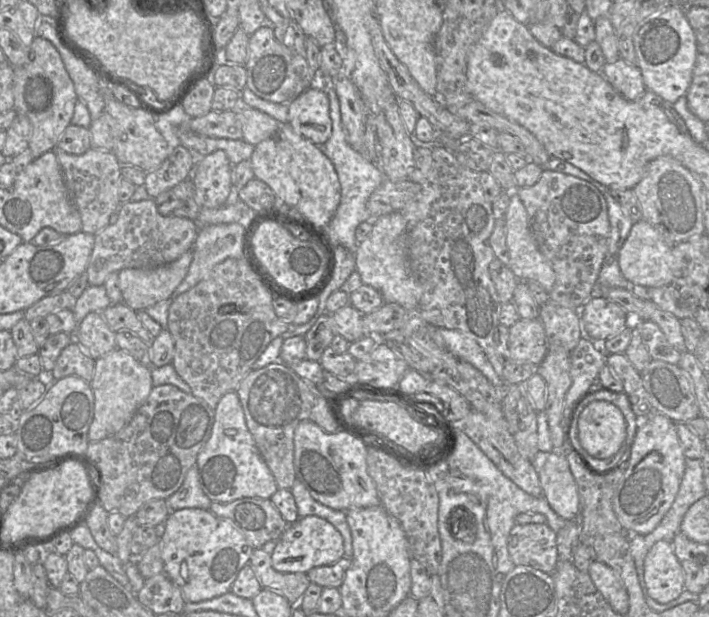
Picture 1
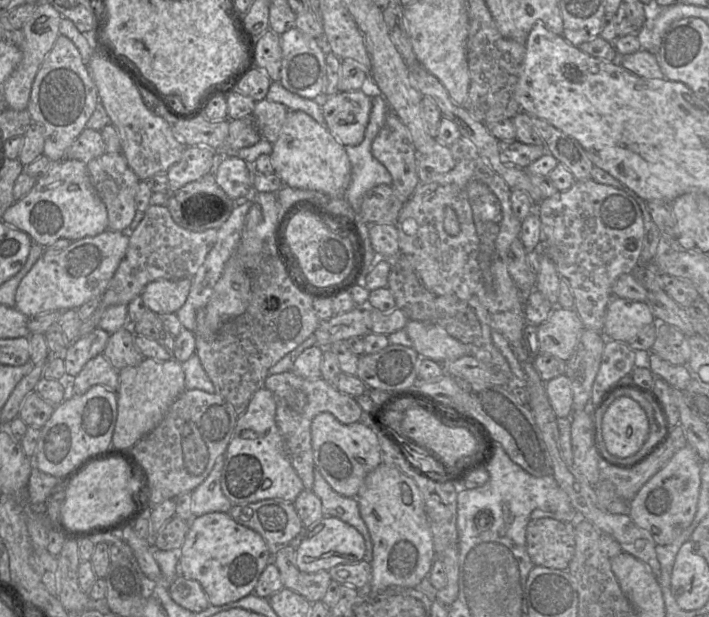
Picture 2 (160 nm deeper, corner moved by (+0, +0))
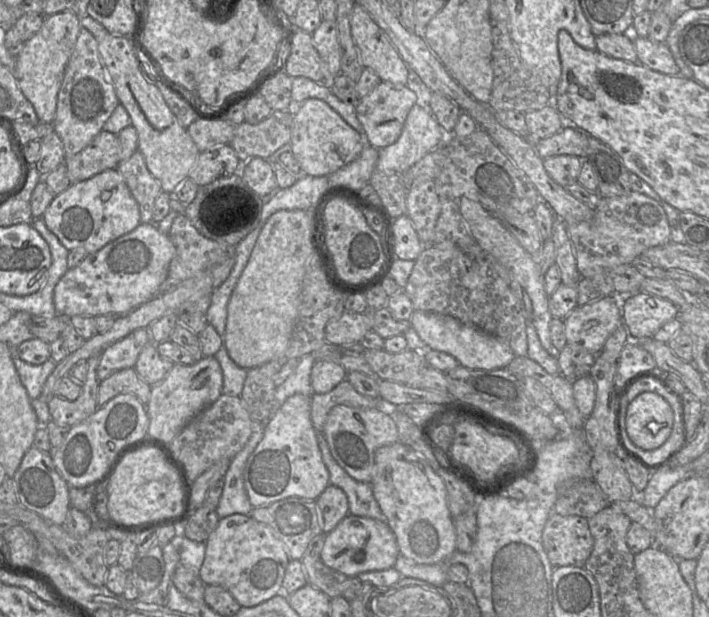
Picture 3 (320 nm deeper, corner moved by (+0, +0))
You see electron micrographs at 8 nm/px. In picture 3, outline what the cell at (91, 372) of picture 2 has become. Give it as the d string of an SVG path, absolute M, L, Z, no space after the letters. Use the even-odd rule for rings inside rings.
M134 368L111 370L99 385L100 405L119 395L133 395L147 402L151 393L151 384L142 379Z

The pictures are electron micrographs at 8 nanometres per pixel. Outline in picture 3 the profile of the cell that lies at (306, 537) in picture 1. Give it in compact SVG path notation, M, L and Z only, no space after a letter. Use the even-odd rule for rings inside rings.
M349 514L326 534L321 560L330 568L348 576L362 572L394 568L400 556L397 539L385 520Z

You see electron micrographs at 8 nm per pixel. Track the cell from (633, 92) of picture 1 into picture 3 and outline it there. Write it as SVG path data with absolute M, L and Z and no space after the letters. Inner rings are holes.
M647 37L634 41L638 63L667 75L679 75L680 69L665 42L653 42Z

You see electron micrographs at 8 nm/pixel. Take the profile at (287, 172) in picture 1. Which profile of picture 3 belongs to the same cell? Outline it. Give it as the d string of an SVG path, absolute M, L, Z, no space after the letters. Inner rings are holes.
M310 98L303 101L301 104L294 104L293 109L288 110L289 112L293 113L293 122L292 122L292 129L291 129L291 139L290 139L290 146L291 146L291 153L296 158L298 163L300 164L301 168L305 172L306 175L310 176L328 176L343 167L347 166L351 162L353 162L359 154L362 152L364 147L367 145L364 134L353 128L350 124L348 124L331 106L329 106L323 100L317 98Z

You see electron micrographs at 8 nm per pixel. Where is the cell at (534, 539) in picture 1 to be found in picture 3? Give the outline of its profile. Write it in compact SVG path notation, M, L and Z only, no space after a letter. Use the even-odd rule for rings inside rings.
M552 513L543 529L542 544L554 567L584 567L594 545L588 518Z

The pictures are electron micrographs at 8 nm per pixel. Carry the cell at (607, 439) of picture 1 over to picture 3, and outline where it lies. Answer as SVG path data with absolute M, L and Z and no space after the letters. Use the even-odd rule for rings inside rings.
M644 392L627 405L624 423L626 434L635 446L652 450L669 438L674 414L660 393Z

